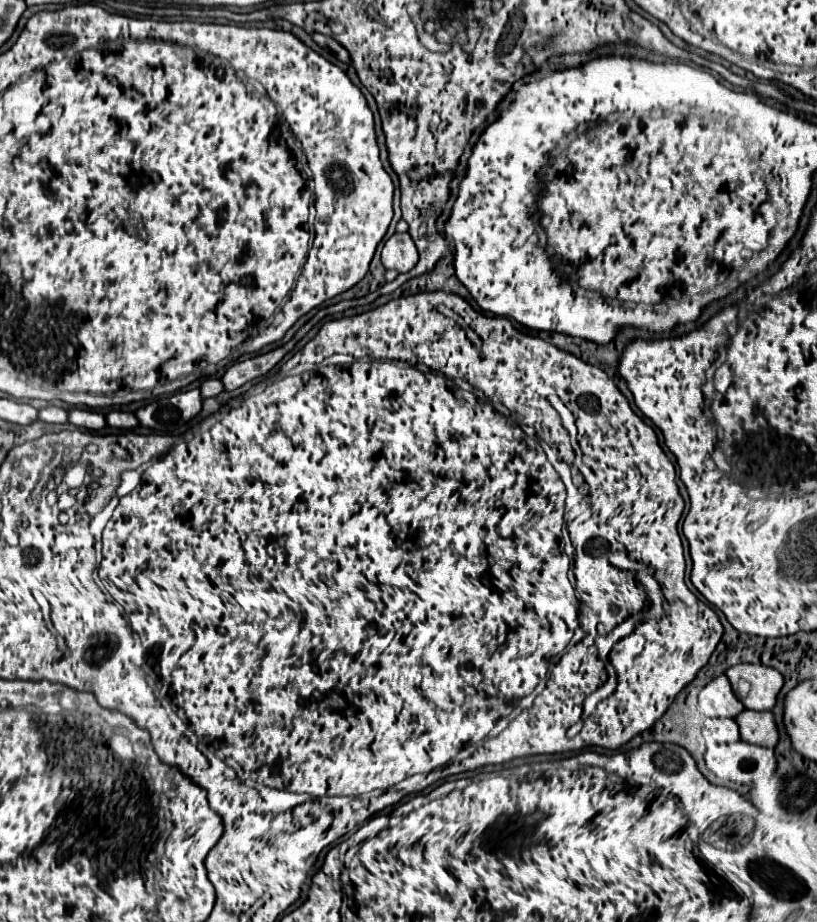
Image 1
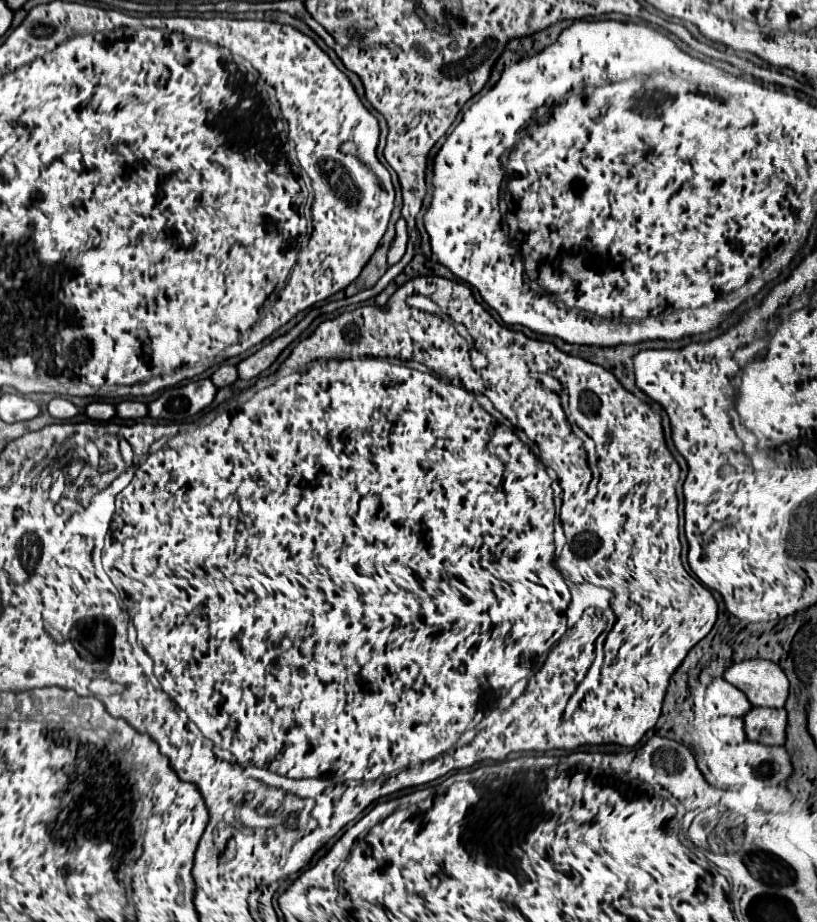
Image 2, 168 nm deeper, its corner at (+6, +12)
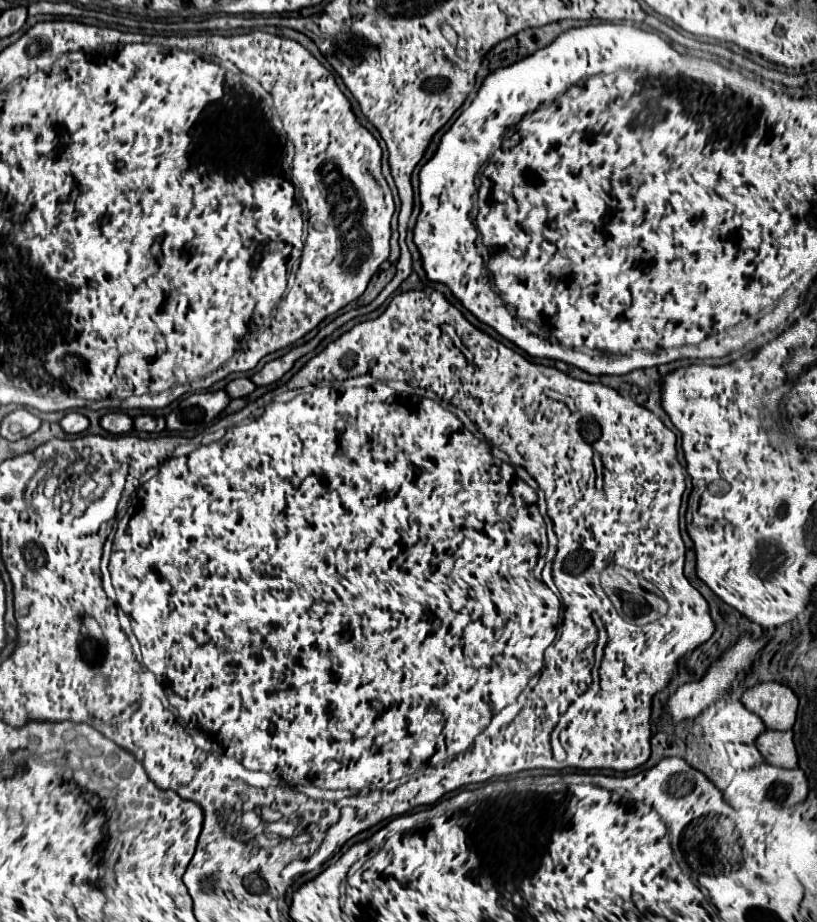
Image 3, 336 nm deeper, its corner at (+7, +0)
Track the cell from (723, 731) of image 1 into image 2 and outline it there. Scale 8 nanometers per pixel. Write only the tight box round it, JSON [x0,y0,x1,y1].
[712,717,746,743]

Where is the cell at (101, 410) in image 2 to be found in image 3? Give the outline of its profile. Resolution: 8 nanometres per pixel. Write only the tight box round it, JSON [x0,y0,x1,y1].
[101,413,133,435]

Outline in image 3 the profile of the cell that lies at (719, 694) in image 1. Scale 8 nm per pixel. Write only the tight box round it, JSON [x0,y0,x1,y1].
[711,701,767,745]

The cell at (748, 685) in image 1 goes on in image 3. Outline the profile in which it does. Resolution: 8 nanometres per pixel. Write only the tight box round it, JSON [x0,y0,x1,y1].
[741,683,799,731]

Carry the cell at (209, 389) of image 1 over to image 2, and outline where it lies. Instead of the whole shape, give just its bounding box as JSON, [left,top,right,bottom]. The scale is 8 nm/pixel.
[212,365,238,387]

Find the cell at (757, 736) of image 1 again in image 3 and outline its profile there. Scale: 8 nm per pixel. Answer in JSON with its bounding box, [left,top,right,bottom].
[757,729,799,769]

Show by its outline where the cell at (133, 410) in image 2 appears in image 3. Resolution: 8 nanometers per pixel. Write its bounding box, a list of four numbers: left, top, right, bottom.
[135,415,165,433]

